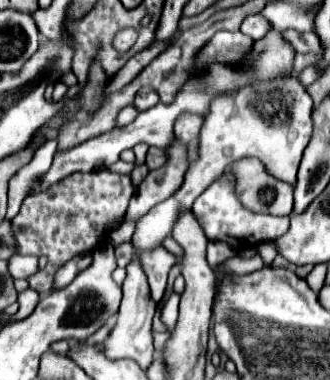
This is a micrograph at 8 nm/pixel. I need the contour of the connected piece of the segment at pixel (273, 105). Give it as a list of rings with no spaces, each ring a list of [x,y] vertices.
[[[295,77],[279,79],[279,83],[263,83],[263,87],[251,87],[251,91],[239,91],[235,99],[215,99],[211,111],[203,121],[199,133],[199,159],[189,165],[181,189],[167,201],[155,205],[147,215],[137,221],[131,245],[135,251],[153,251],[163,245],[163,239],[171,235],[179,215],[189,211],[195,201],[231,163],[243,157],[257,157],[267,165],[267,171],[285,183],[295,185],[297,169],[303,151],[313,135],[313,99]]]

